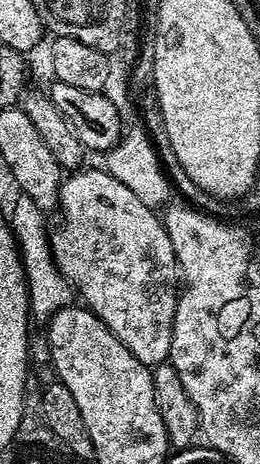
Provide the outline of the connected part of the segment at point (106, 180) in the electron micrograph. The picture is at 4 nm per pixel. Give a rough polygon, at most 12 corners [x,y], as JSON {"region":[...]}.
{"region":[[104,168],[61,182],[59,272],[144,366],[179,297],[154,207]]}

